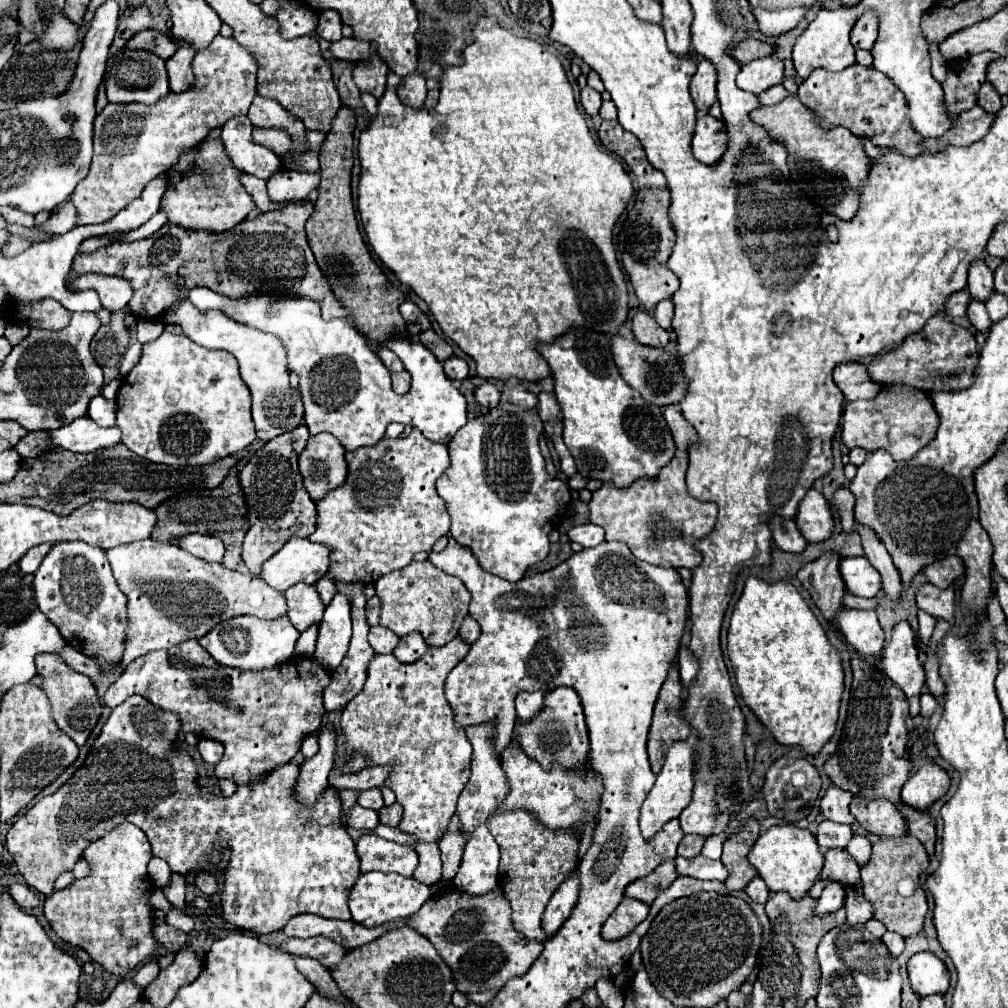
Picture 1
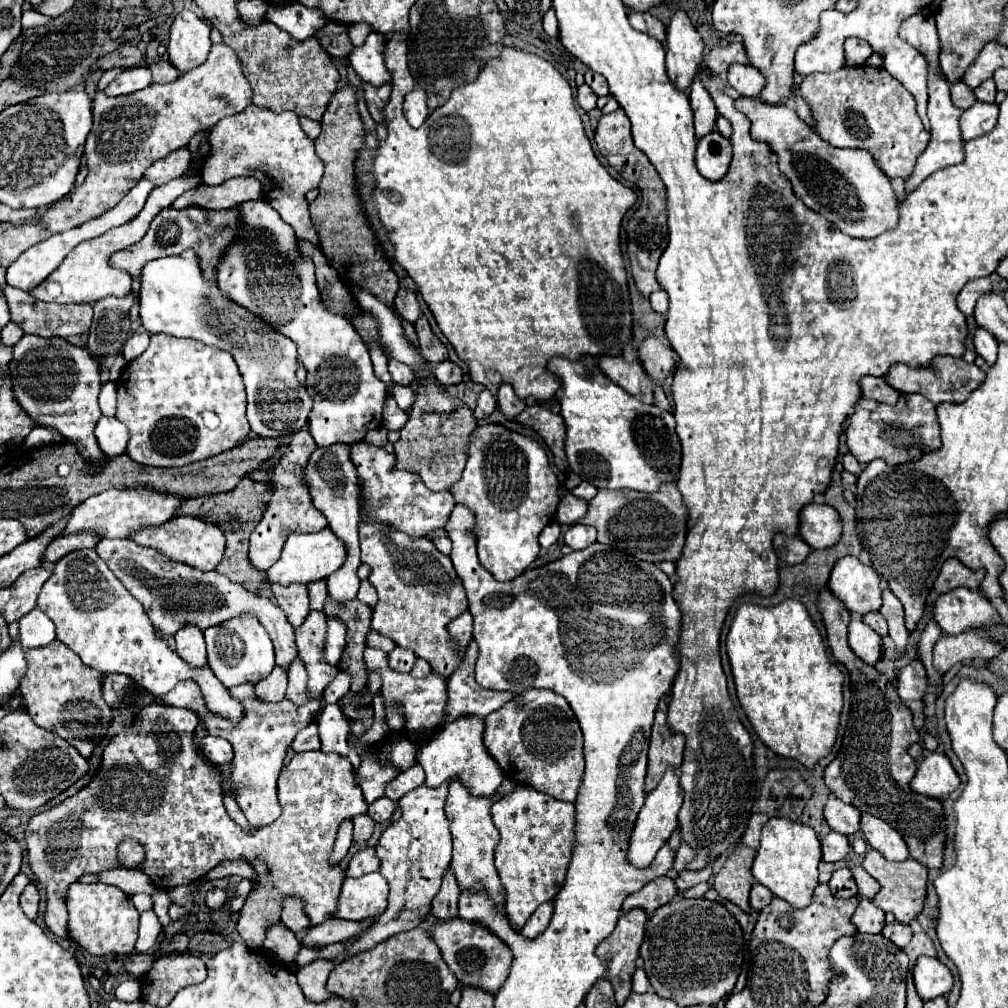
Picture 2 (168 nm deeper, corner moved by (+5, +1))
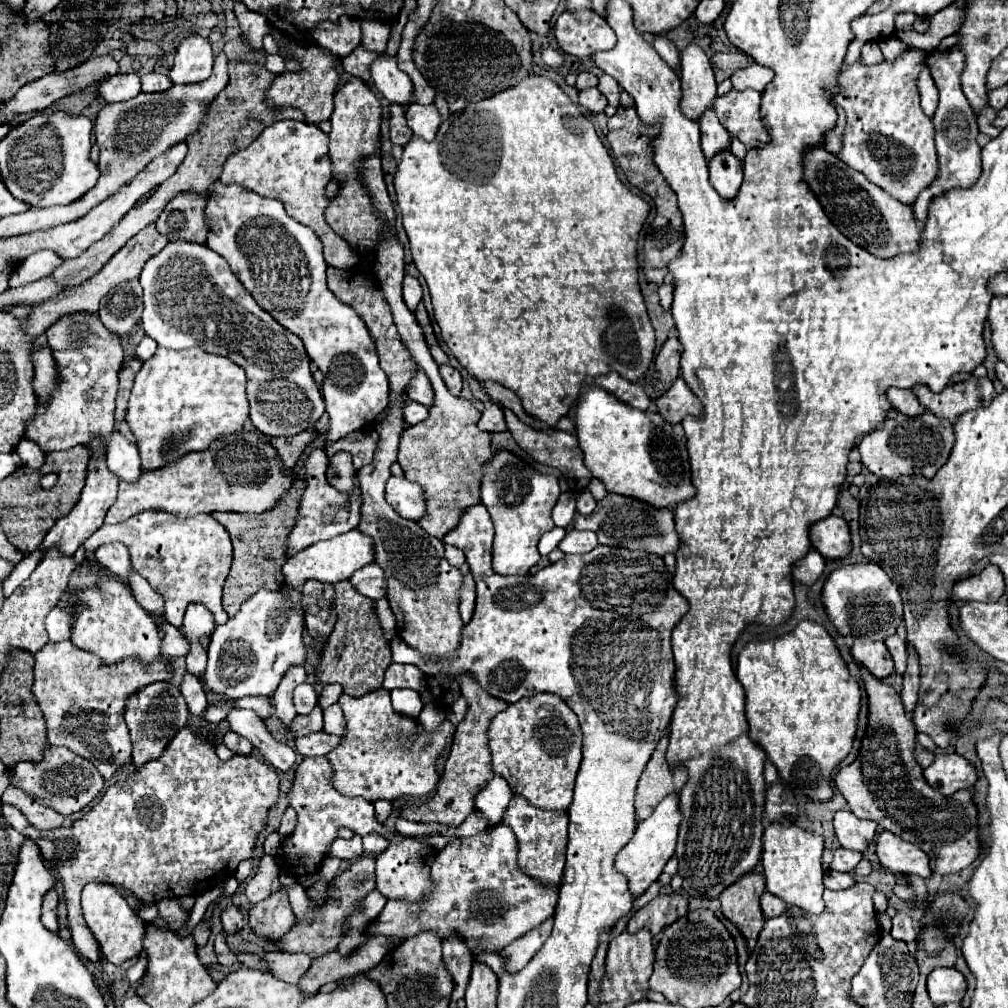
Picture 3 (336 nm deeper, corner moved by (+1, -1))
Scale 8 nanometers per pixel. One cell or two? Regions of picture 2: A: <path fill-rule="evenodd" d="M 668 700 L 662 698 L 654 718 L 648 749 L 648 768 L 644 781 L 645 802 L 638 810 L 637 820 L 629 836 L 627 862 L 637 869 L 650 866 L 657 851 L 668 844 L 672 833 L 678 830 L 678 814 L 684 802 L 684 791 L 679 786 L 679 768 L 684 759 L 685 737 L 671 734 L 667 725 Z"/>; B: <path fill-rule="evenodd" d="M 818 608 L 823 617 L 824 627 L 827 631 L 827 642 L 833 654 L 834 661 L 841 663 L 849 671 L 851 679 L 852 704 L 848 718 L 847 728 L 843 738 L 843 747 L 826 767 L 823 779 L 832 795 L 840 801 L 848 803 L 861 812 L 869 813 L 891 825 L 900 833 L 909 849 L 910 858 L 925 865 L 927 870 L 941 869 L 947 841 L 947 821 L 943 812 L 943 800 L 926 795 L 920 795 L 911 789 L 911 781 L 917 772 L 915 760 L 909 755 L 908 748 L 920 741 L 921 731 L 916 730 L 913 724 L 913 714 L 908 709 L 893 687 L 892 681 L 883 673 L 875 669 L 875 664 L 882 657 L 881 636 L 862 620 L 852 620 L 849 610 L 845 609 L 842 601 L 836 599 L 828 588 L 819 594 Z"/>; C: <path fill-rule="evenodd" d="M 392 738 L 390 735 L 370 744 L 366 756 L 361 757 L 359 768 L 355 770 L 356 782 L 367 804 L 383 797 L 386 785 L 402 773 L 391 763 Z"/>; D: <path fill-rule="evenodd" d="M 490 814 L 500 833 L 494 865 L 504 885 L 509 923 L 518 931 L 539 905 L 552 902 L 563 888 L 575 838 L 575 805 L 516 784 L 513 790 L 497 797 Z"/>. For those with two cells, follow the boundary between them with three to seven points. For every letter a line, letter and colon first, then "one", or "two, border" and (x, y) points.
A: two, border (678, 770), (670, 766), (656, 786), (646, 794)
B: two, border (852, 620), (847, 627), (848, 646), (858, 656), (873, 666)
C: one
D: one

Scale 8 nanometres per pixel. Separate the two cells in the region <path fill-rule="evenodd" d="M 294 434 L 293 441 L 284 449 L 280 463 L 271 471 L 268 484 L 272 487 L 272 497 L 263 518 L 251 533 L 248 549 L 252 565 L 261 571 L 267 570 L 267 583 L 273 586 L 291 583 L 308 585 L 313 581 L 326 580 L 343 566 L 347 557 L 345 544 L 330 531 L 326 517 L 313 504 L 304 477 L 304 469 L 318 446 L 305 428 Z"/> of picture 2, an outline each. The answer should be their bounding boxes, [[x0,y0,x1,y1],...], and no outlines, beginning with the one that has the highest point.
[[248,428,328,571],[267,528,347,586]]

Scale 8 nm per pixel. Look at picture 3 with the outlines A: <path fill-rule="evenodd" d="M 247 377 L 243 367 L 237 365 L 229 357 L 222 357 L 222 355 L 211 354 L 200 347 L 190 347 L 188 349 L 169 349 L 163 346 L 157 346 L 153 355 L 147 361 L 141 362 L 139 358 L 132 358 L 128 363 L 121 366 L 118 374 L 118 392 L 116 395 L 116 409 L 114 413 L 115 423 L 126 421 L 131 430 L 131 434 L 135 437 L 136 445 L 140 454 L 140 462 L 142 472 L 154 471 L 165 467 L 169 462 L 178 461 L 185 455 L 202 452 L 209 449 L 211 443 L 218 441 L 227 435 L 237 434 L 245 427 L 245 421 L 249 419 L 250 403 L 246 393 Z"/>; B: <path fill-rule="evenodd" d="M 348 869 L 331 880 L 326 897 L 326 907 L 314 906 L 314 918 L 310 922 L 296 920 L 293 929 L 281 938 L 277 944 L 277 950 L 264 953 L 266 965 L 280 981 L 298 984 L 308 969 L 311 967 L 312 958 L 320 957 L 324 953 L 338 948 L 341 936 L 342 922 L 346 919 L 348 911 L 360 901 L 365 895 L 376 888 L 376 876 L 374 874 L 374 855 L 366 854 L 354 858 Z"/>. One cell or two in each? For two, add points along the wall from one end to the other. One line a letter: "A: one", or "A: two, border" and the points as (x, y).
A: two, border (142, 362), (140, 369), (133, 378), (124, 420)
B: two, border (277, 949), (291, 952), (304, 951), (312, 957)

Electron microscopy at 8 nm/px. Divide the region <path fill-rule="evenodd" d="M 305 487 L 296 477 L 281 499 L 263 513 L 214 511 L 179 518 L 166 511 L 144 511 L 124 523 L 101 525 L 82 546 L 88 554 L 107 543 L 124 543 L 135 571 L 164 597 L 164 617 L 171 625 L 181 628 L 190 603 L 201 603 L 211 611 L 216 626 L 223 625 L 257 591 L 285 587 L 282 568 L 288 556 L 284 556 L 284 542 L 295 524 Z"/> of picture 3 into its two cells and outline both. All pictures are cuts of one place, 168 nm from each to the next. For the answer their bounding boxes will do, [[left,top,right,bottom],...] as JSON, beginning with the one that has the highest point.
[[210,477,305,617],[82,511,233,628]]

